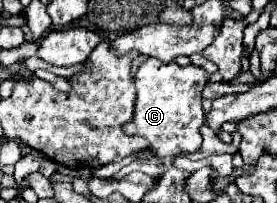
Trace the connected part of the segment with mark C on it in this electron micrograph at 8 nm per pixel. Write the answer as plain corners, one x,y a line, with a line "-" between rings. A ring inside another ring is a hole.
154,57
146,59
136,71
136,105
134,117
124,125
124,133
140,135
150,143
156,157
176,157
180,153
194,153
202,145
200,127
204,125
204,109
200,91
208,81
202,67
180,67
174,61
162,63

